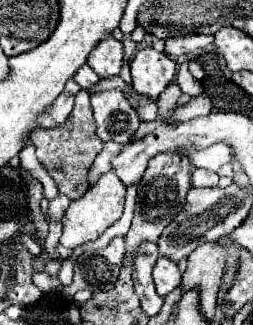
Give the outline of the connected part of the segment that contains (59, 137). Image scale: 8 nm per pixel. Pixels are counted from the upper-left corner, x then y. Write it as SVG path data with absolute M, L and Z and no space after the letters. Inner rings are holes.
M81 90L75 96L73 112L69 114L69 118L63 126L51 128L51 130L41 130L41 132L35 130L31 136L31 142L37 148L35 154L37 154L39 162L45 168L49 168L49 174L57 182L59 194L65 194L71 200L81 198L87 192L87 172L89 172L95 156L103 148L103 142L99 140L99 136L95 132L95 120L93 120L93 112L89 106L89 92Z

